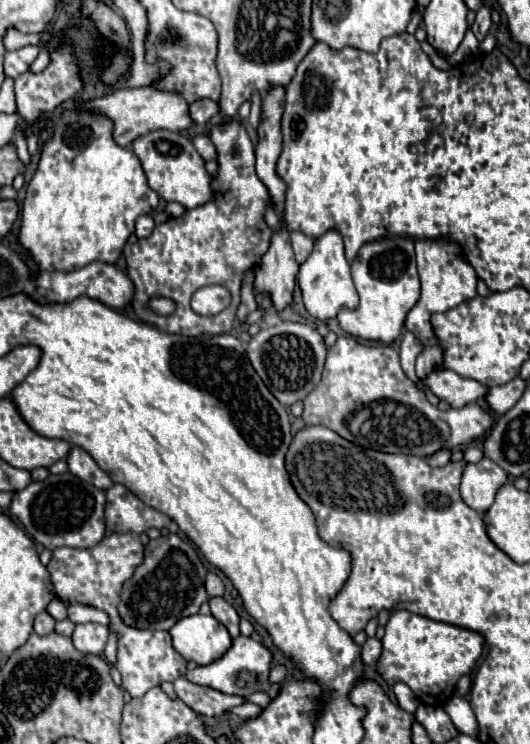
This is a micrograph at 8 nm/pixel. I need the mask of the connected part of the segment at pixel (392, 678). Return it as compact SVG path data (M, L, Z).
M398 610L392 612L386 624L386 634L382 638L382 656L376 664L376 670L388 684L408 684L422 704L444 706L452 698L458 678L474 670L482 648L484 636L474 630Z

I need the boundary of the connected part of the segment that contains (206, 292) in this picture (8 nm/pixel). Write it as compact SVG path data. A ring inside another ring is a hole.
M206 286L192 296L192 310L202 316L218 314L224 308L228 308L228 304L230 304L230 292L222 286Z

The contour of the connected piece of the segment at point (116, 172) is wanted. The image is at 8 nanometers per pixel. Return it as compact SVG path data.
M66 110L54 126L52 140L44 144L38 170L28 184L18 242L30 252L38 270L46 272L72 272L90 262L114 264L122 256L124 244L134 234L136 218L150 214L156 206L158 194L148 186L140 160L132 150L120 148L112 140L112 122L92 112Z

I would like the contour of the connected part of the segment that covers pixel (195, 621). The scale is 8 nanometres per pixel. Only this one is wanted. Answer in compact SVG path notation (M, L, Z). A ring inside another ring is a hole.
M212 614L186 616L170 628L170 634L176 652L200 666L220 660L232 646L228 630Z

